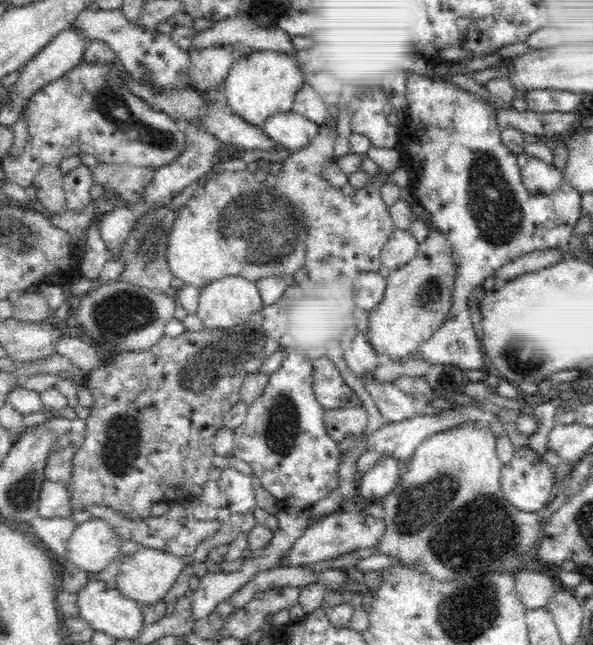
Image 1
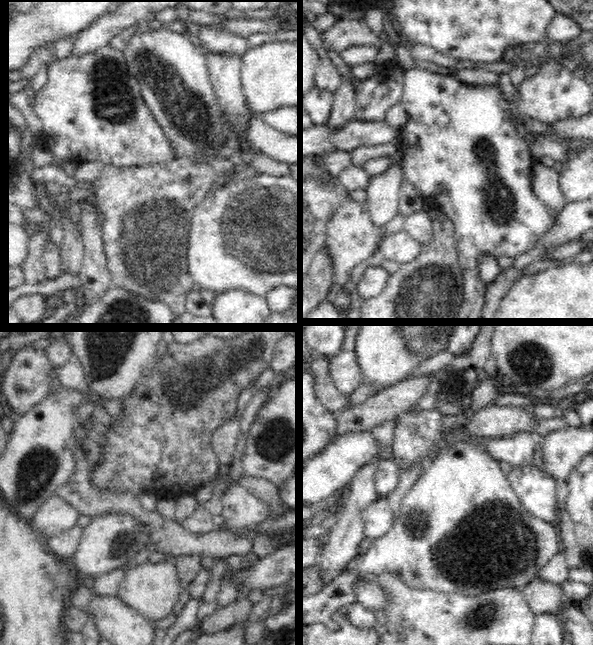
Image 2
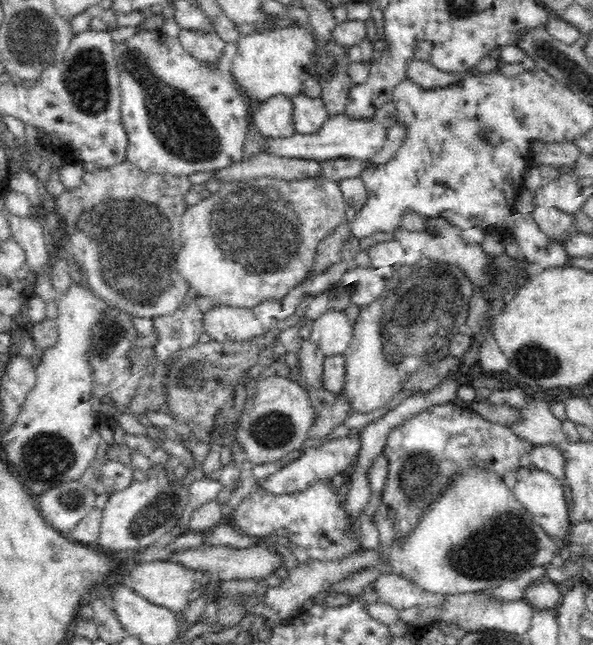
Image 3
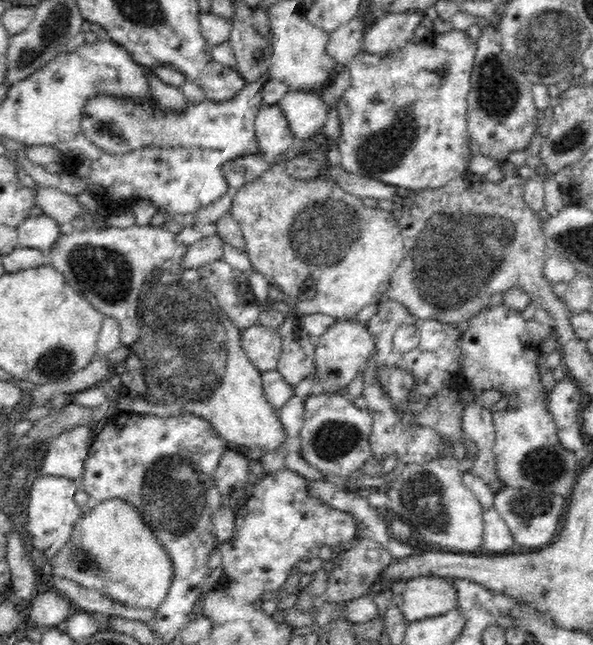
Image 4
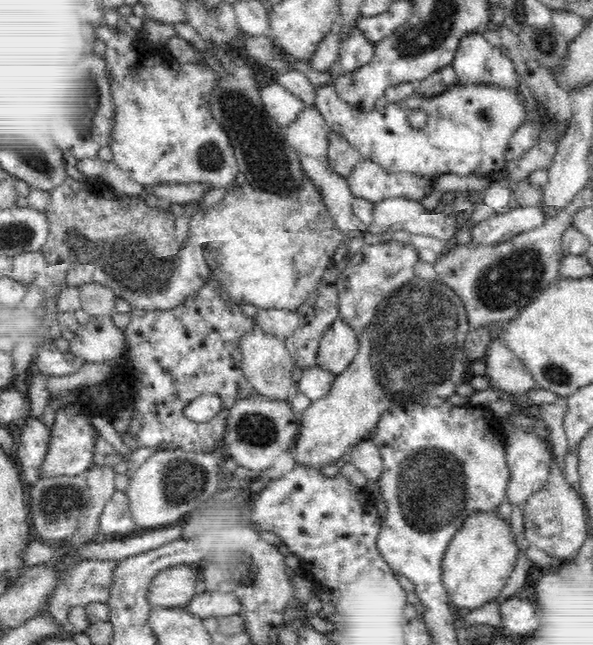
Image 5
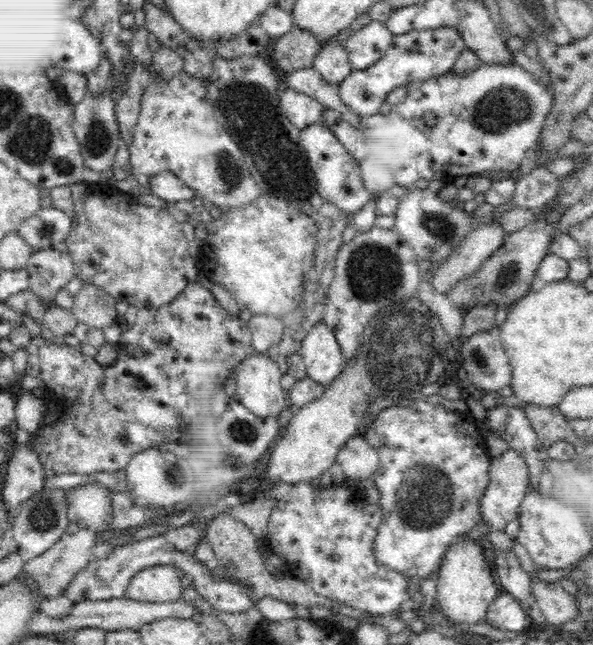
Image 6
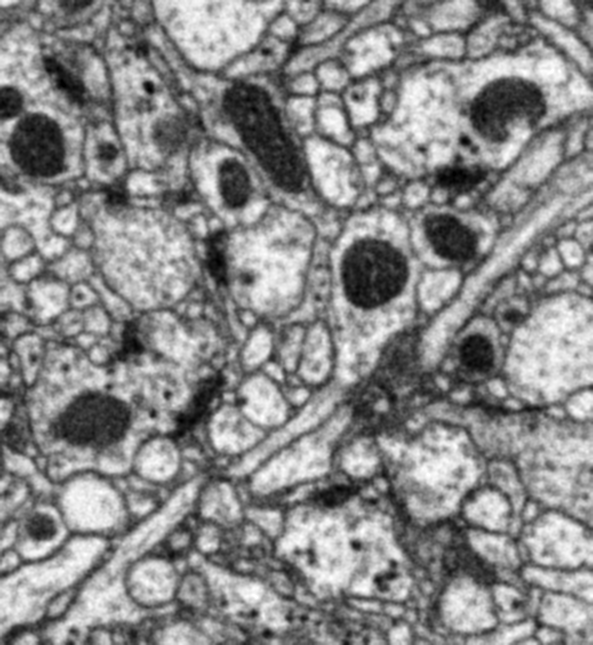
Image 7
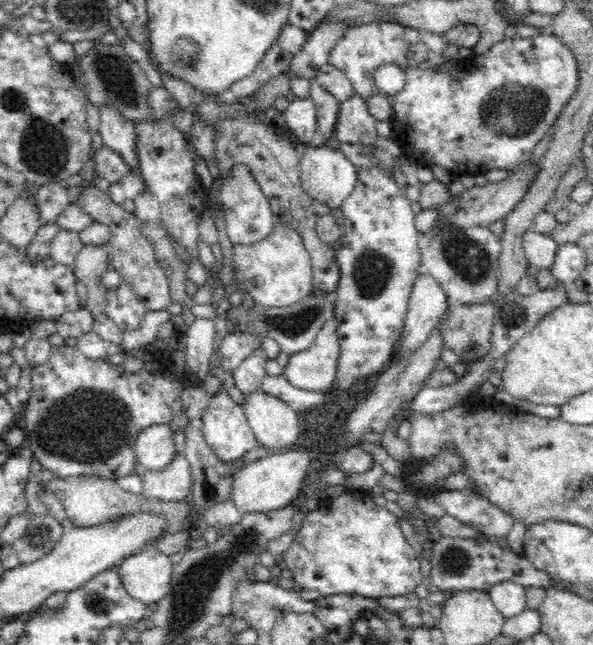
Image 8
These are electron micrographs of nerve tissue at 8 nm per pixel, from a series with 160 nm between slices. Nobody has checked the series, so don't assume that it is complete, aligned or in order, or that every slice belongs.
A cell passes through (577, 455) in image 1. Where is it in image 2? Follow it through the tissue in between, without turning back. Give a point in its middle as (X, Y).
(563, 449)

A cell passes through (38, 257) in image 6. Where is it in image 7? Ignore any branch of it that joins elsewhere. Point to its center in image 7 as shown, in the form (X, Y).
(78, 266)

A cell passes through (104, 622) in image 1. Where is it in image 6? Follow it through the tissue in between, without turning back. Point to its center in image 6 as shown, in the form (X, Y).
(182, 640)

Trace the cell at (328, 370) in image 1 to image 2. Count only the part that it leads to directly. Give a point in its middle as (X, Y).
(327, 395)

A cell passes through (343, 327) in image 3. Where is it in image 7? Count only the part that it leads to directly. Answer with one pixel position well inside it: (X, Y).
(315, 366)

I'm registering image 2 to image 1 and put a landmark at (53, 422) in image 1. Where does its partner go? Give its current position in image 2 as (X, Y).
(51, 431)

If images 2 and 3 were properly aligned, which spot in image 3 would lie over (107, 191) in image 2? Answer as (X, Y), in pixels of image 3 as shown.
(92, 193)

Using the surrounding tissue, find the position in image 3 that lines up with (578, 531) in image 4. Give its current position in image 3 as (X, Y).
(18, 521)

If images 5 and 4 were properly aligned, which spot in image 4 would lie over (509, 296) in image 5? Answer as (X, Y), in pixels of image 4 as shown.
(97, 291)

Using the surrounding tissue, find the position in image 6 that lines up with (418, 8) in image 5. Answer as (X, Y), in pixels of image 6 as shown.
(429, 6)

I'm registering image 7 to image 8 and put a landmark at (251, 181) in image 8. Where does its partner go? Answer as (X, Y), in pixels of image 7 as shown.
(251, 181)

